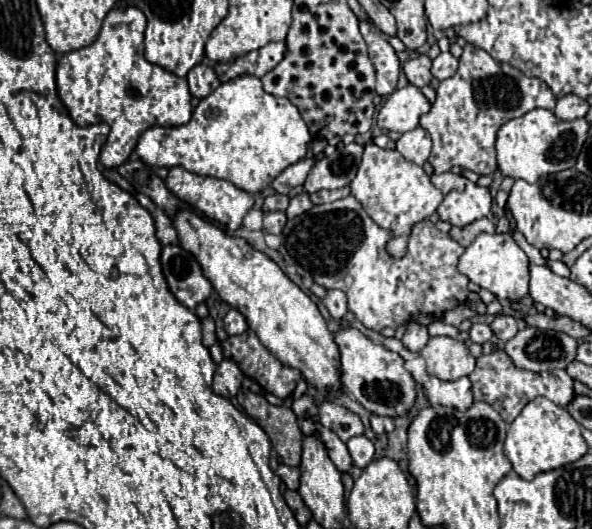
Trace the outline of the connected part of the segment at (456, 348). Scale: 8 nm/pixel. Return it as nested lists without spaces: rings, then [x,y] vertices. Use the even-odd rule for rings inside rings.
[[[447,336],[429,338],[421,356],[425,358],[427,374],[439,380],[457,380],[469,376],[475,368],[475,358],[469,354],[465,342]]]

